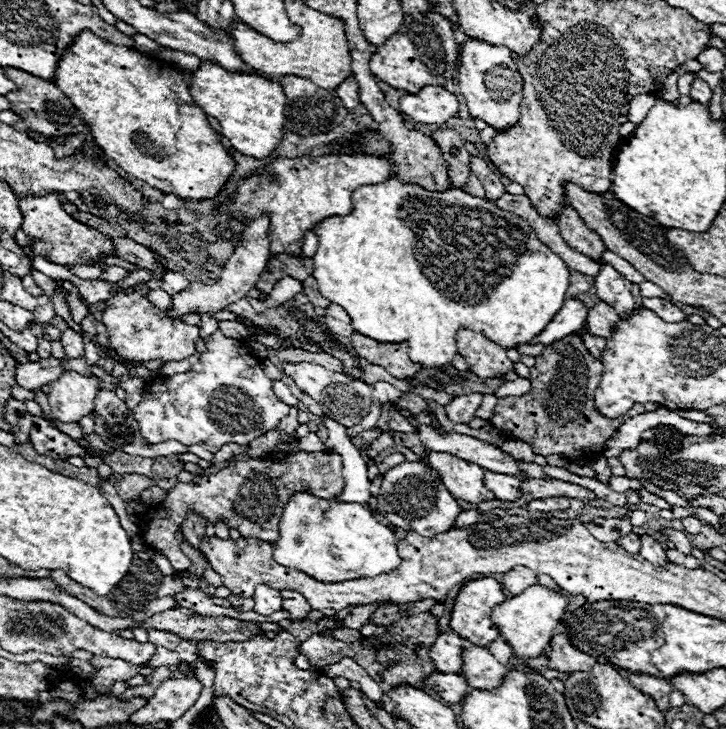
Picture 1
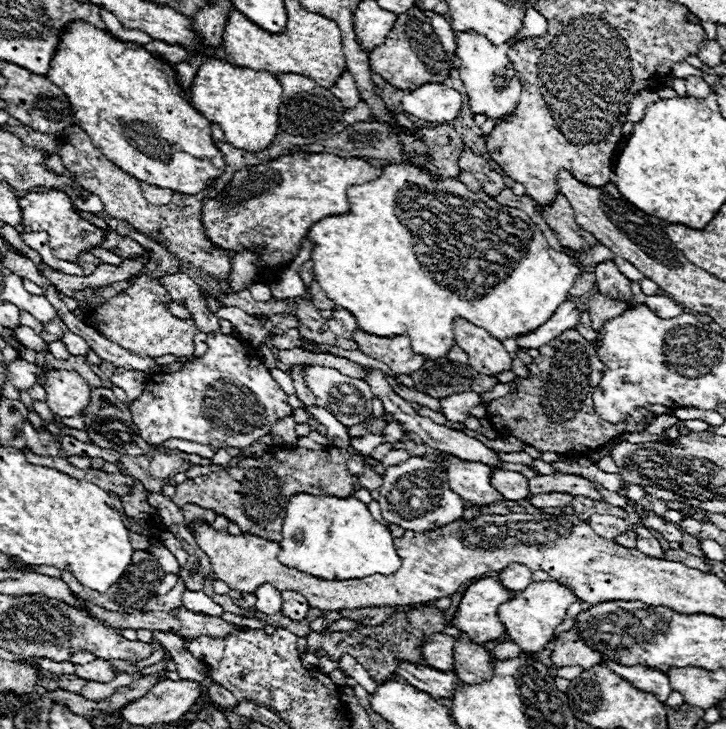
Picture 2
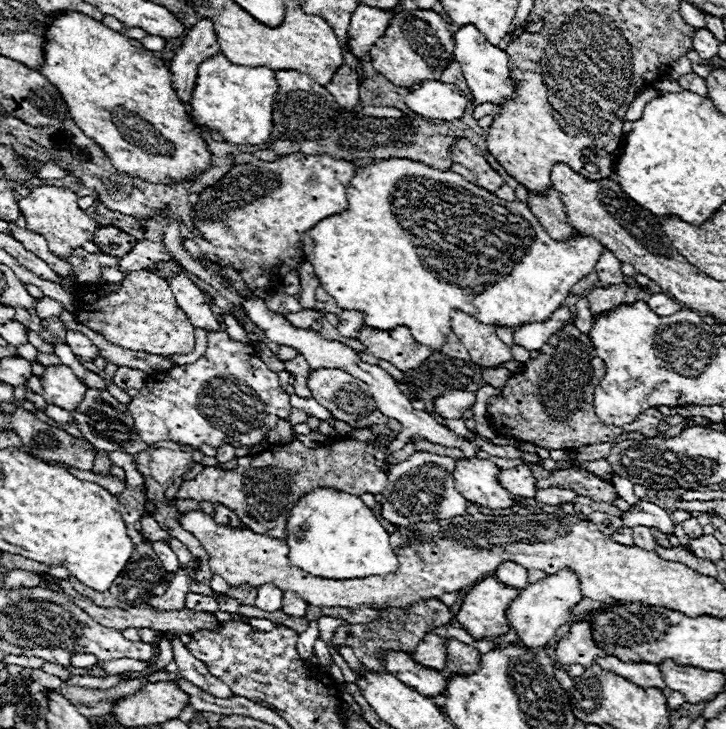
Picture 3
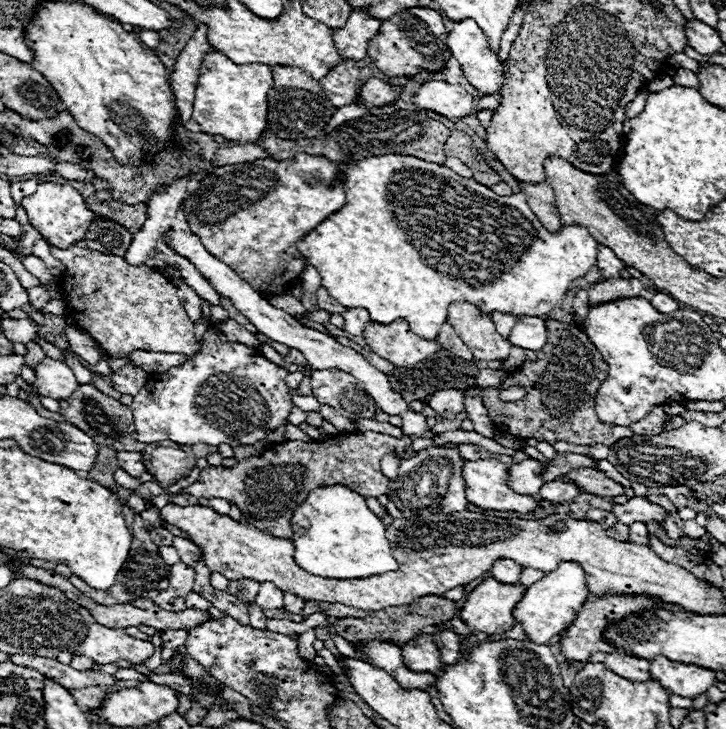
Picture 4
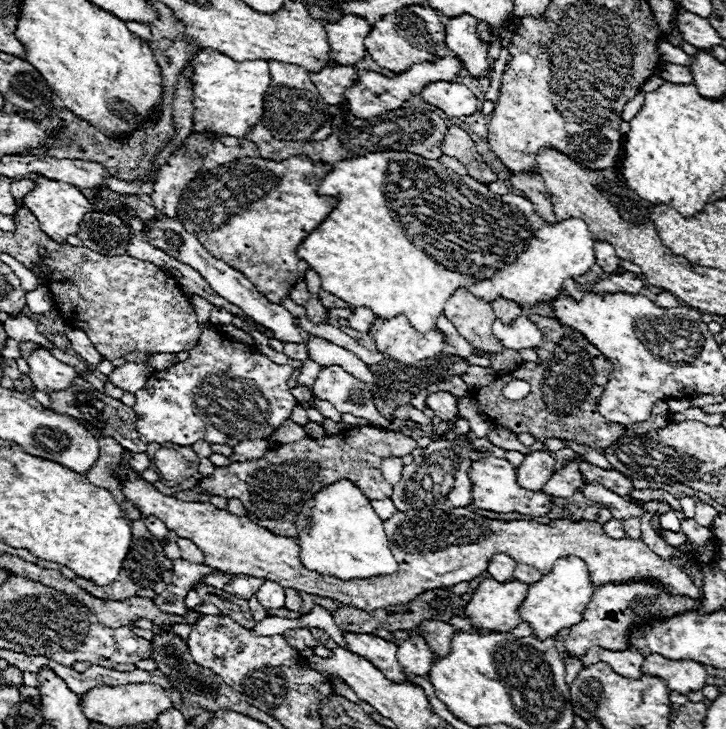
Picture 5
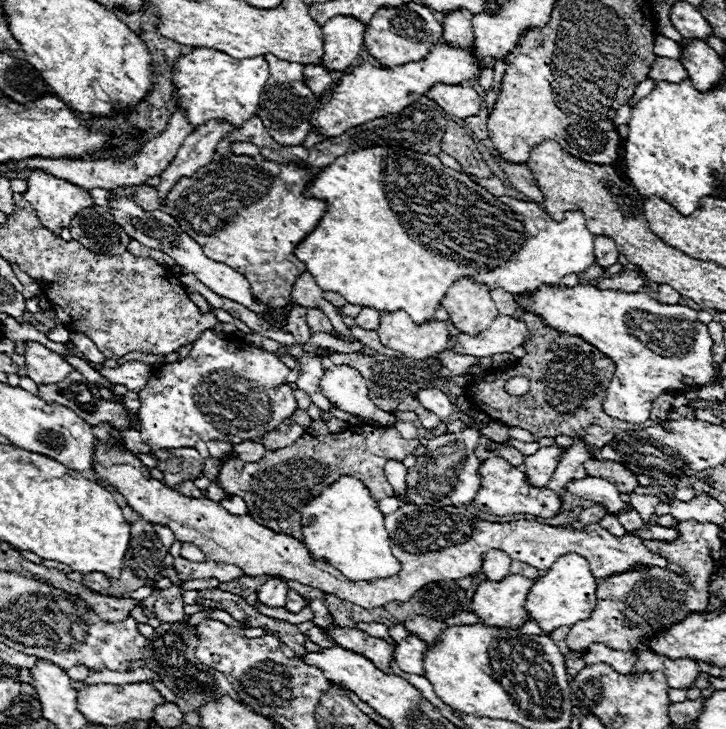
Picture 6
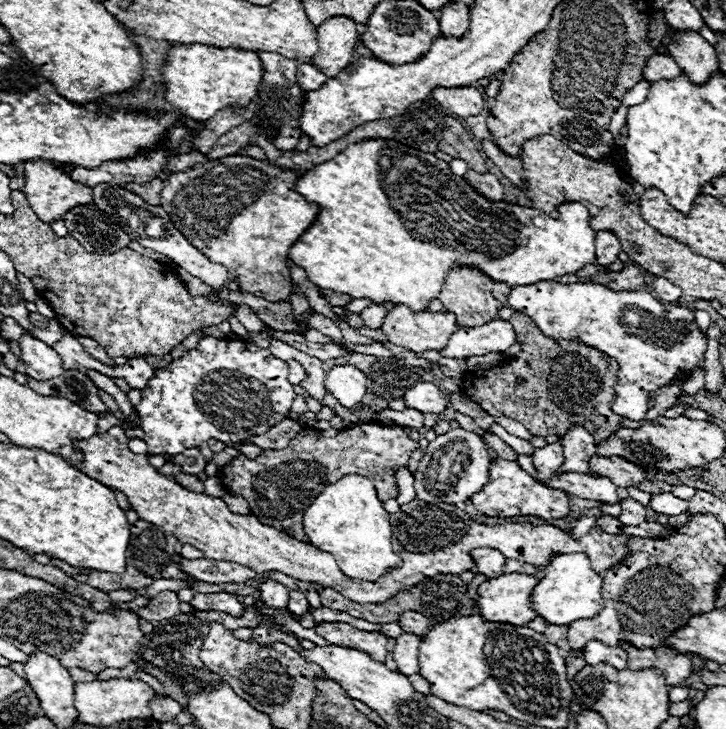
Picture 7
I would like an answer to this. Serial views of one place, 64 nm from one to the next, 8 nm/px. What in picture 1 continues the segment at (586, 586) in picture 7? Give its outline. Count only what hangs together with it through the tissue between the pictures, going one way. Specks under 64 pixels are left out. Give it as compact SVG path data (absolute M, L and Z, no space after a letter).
M536 584L524 590L522 594L512 596L510 600L498 604L490 614L490 620L498 626L498 632L504 638L504 642L512 646L514 658L528 660L528 658L538 658L544 654L544 650L548 648L554 636L554 628L560 624L564 610L566 610L566 596Z

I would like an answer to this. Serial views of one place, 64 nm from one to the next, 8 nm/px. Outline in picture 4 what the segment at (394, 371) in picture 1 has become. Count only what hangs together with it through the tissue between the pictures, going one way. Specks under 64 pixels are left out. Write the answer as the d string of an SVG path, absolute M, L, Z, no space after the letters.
M396 320L388 326L368 322L362 336L374 354L390 360L398 368L416 366L440 350L434 340L416 336L404 320Z

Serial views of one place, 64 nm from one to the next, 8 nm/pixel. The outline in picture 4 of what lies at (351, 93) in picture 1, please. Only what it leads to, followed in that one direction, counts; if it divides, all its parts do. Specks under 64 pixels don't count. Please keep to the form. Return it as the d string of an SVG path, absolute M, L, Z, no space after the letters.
M352 60L342 62L330 70L326 78L322 78L318 84L324 88L328 98L334 102L336 108L354 104L358 98L358 86L360 86L360 70Z

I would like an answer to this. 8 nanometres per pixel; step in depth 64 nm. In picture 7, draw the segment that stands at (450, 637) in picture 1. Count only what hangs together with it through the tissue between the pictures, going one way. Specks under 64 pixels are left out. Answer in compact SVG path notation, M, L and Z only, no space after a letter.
M404 632L400 638L396 638L396 646L392 650L392 658L398 664L398 670L406 676L420 674L418 666L418 650L420 650L420 638L416 634Z

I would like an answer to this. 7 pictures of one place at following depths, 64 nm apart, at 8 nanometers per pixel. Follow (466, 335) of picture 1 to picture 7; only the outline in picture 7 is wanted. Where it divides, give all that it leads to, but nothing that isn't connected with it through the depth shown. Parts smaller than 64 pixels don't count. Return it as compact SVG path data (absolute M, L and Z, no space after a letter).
M458 268L448 274L440 302L456 316L460 328L484 326L498 316L498 300L492 296L494 282L474 268Z

